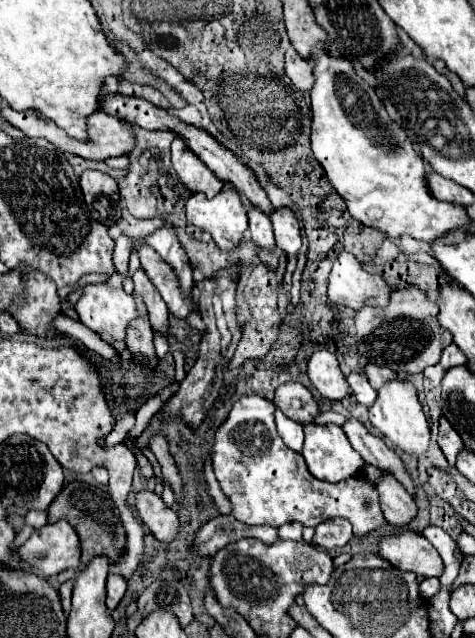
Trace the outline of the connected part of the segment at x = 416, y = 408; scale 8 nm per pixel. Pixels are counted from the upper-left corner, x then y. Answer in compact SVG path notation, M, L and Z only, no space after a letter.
M393 379L387 381L381 389L379 395L375 399L375 403L369 407L369 421L389 439L393 441L397 447L401 447L407 453L413 455L423 455L429 447L429 425L427 425L427 417L423 413L423 407L417 399L417 389L411 381L401 381L401 379Z

